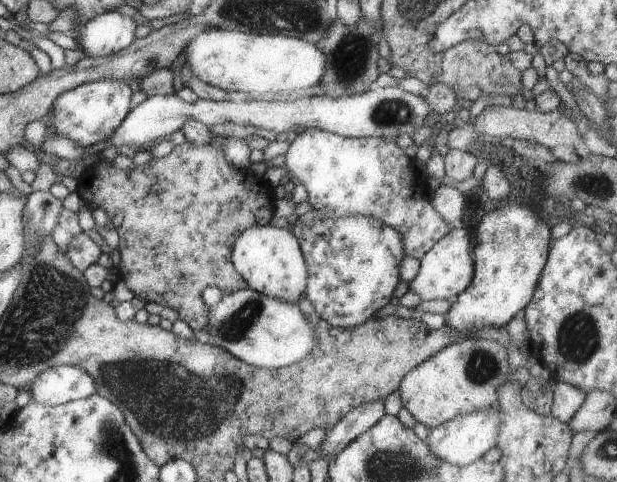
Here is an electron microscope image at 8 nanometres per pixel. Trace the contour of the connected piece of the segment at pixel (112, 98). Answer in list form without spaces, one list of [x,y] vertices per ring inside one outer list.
[[[100,79],[99,81],[81,84],[72,90],[63,92],[52,106],[52,110],[44,119],[45,124],[53,126],[58,136],[69,138],[83,148],[89,148],[97,142],[109,138],[121,126],[121,122],[129,115],[131,98],[136,87],[130,82]]]

